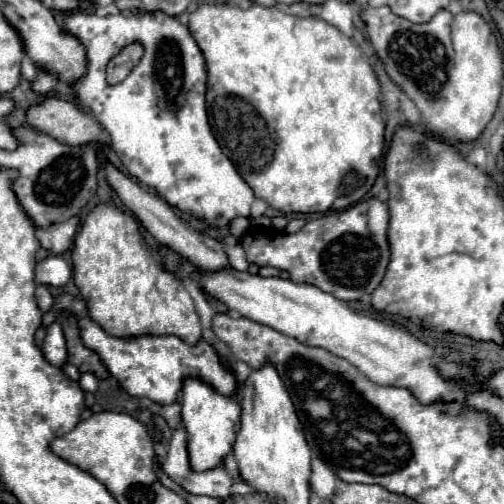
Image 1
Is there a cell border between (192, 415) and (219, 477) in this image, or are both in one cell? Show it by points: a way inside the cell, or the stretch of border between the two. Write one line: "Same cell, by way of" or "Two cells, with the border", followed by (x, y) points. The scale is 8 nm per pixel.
Two cells, with the border (181, 426), (186, 428), (188, 434), (188, 455), (193, 470), (212, 470), (220, 463), (224, 463)

